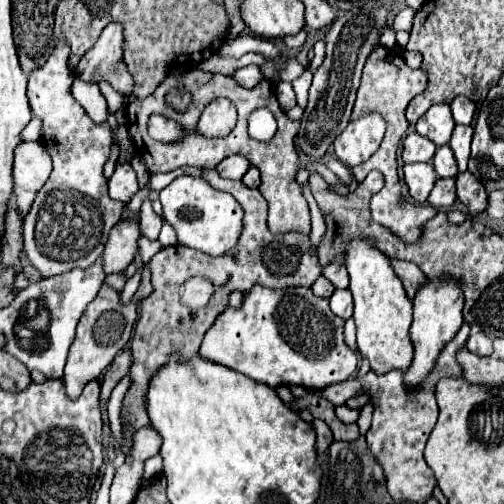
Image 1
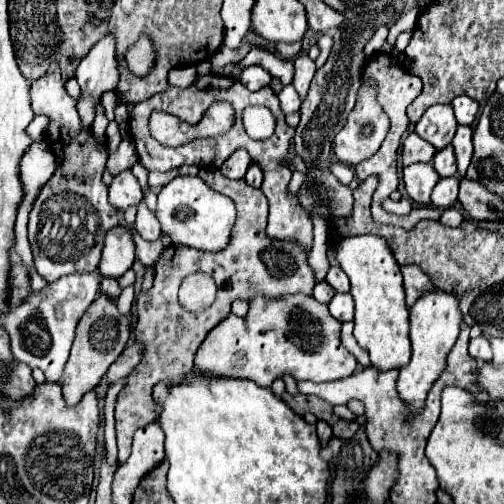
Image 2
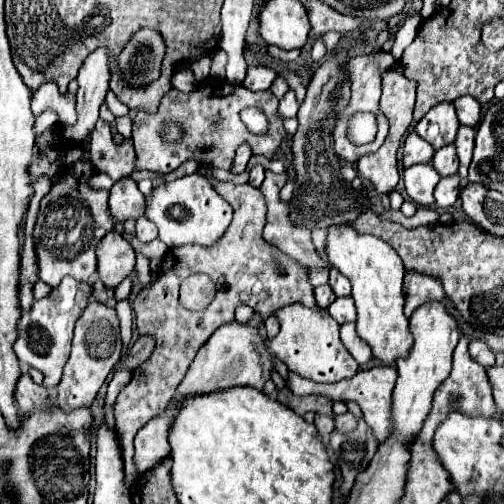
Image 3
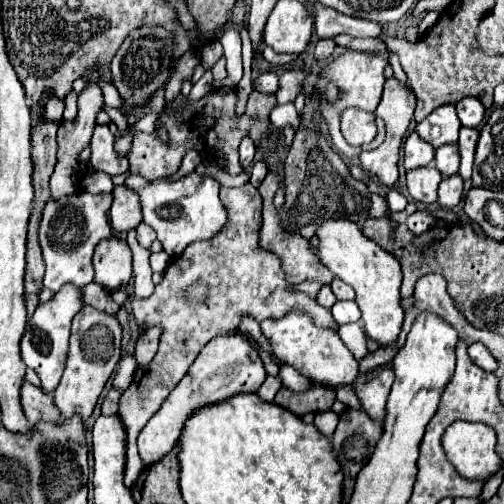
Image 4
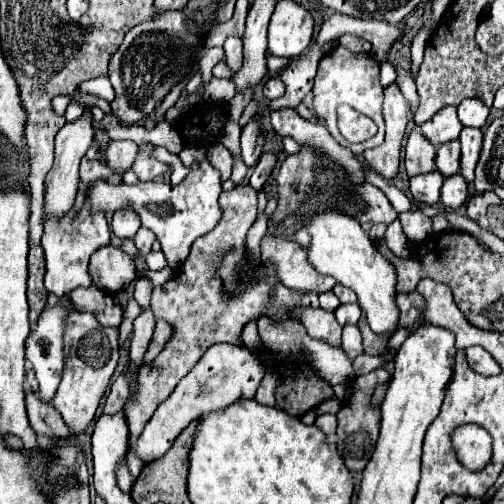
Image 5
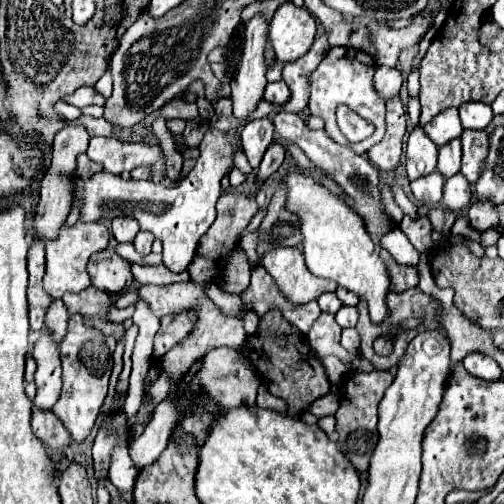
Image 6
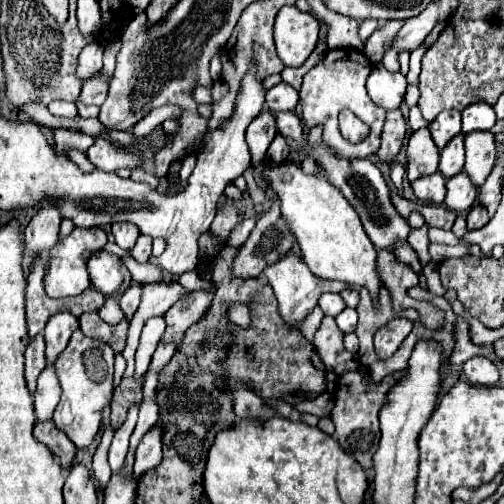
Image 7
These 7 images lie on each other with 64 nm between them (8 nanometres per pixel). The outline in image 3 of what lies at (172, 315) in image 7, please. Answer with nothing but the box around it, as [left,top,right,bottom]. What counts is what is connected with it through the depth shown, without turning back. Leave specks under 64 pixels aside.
[124,336,156,370]

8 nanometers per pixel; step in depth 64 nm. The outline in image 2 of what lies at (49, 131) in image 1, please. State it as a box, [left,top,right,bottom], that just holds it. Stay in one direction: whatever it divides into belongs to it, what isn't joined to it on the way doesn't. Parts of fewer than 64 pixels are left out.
[28,62,118,282]

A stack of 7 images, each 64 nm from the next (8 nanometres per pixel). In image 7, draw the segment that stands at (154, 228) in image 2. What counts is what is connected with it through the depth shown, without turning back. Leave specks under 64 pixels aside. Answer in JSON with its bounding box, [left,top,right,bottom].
[130,236,152,262]

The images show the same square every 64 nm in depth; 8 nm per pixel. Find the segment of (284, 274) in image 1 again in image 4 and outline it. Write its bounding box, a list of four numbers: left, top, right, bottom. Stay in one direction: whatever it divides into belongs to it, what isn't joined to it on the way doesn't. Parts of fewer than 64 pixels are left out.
[120,184,338,486]

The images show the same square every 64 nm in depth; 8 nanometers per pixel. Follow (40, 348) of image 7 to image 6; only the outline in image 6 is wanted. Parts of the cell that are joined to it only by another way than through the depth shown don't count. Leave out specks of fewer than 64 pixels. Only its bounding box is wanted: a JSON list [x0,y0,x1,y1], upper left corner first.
[24,354,36,400]

